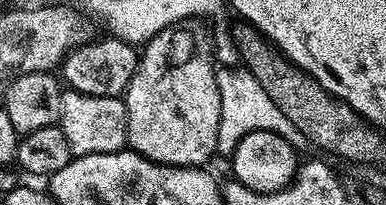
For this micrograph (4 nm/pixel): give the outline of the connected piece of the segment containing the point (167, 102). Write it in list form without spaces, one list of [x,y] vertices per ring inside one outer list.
[[[175,25],[156,33],[141,48],[135,73],[128,85],[124,98],[126,101],[126,142],[129,150],[137,155],[143,155],[153,163],[163,163],[169,167],[202,167],[215,158],[218,149],[218,134],[220,133],[220,89],[216,85],[216,62],[211,46],[211,36],[202,32],[198,25]]]

